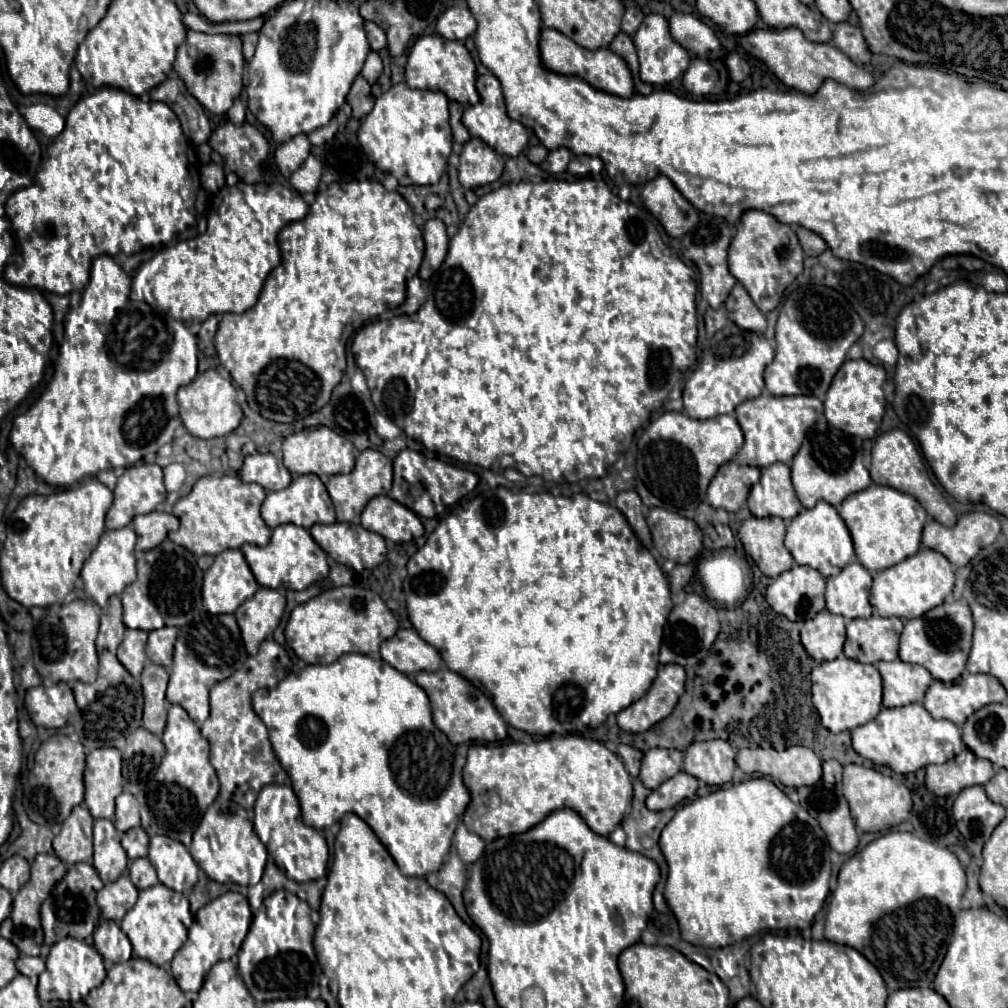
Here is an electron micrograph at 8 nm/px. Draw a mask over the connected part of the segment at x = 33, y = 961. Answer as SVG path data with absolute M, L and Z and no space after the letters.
M20 956L16 962L16 968L20 974L28 976L32 982L38 978L38 974L44 970L44 960L40 956Z

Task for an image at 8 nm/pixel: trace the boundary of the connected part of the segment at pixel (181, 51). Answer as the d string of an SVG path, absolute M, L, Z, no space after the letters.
M188 30L186 42L178 48L174 70L180 76L180 80L186 84L186 88L190 88L190 94L210 114L224 116L242 92L242 74L244 74L242 40L240 36L226 36L226 34L210 36Z

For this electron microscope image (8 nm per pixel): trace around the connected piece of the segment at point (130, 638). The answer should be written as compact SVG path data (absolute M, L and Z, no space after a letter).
M126 630L126 636L124 636L122 644L118 646L118 660L134 678L140 676L140 672L146 664L146 652L144 652L146 640L148 640L148 632Z

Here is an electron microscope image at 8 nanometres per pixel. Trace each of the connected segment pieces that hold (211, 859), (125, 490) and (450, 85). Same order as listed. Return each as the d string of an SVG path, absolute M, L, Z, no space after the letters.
M216 800L206 810L200 826L196 828L192 836L190 854L210 880L220 884L234 882L242 886L256 885L260 882L268 859L268 852L254 834L252 820L248 818L246 810L242 810L234 802L220 800Z
M158 464L130 466L114 488L114 504L106 514L106 528L124 528L134 516L156 510L164 500L166 488L162 482L162 468Z
M438 34L434 36L420 36L414 46L410 48L408 62L406 62L406 84L410 88L422 88L422 90L440 90L450 100L456 100L462 106L476 104L478 92L476 92L476 64L466 50L466 46L458 40L446 40Z

